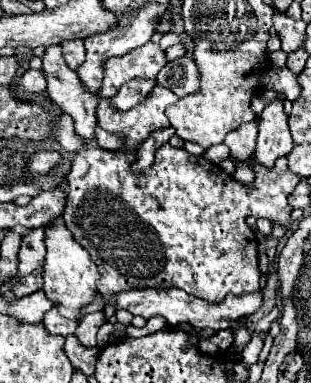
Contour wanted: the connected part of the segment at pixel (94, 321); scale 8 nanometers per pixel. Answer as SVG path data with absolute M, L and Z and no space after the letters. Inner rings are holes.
M97 311L97 313L89 313L85 315L79 325L77 325L77 339L83 343L83 345L97 345L95 341L95 335L99 331L99 327L105 323L105 313L103 311Z

